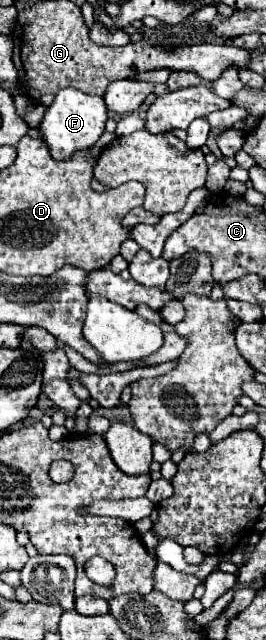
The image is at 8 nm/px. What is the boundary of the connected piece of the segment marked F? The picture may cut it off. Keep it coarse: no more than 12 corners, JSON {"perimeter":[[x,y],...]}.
{"perimeter":[[62,88],[40,130],[54,160],[92,148],[108,110],[100,96]]}

